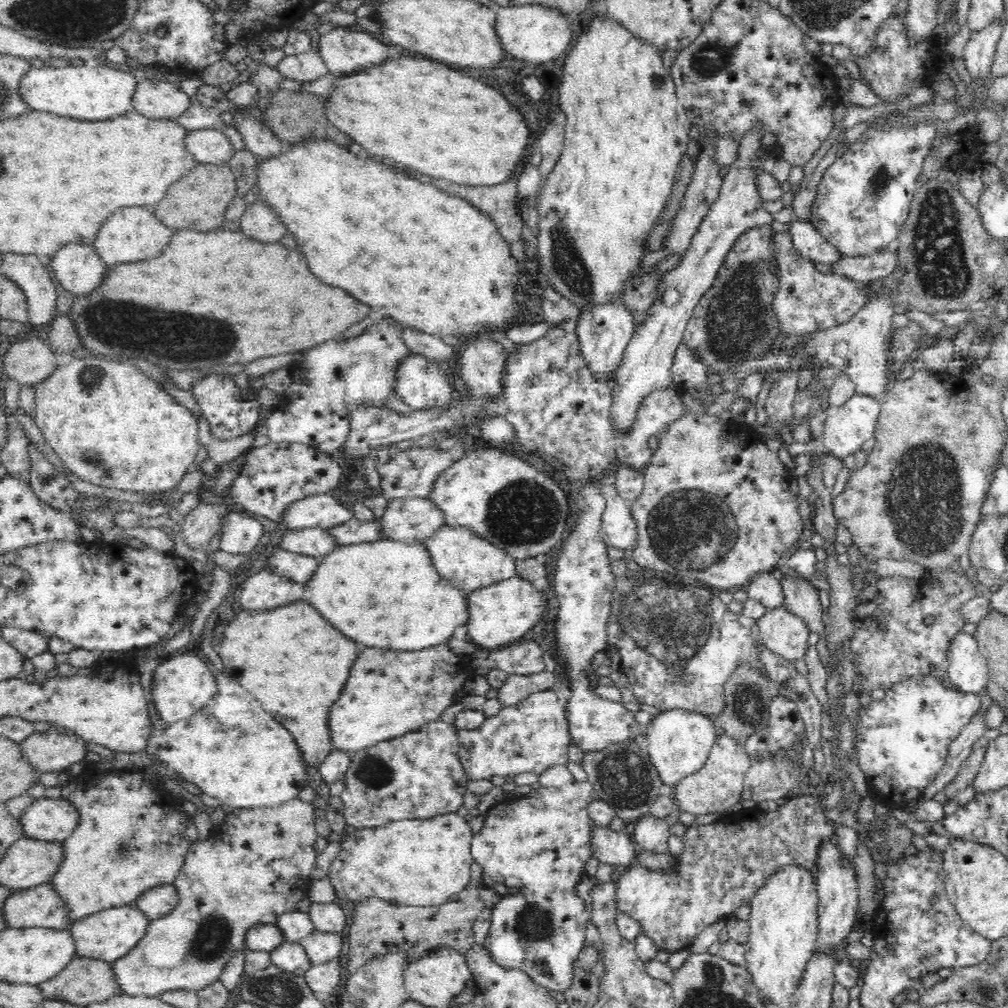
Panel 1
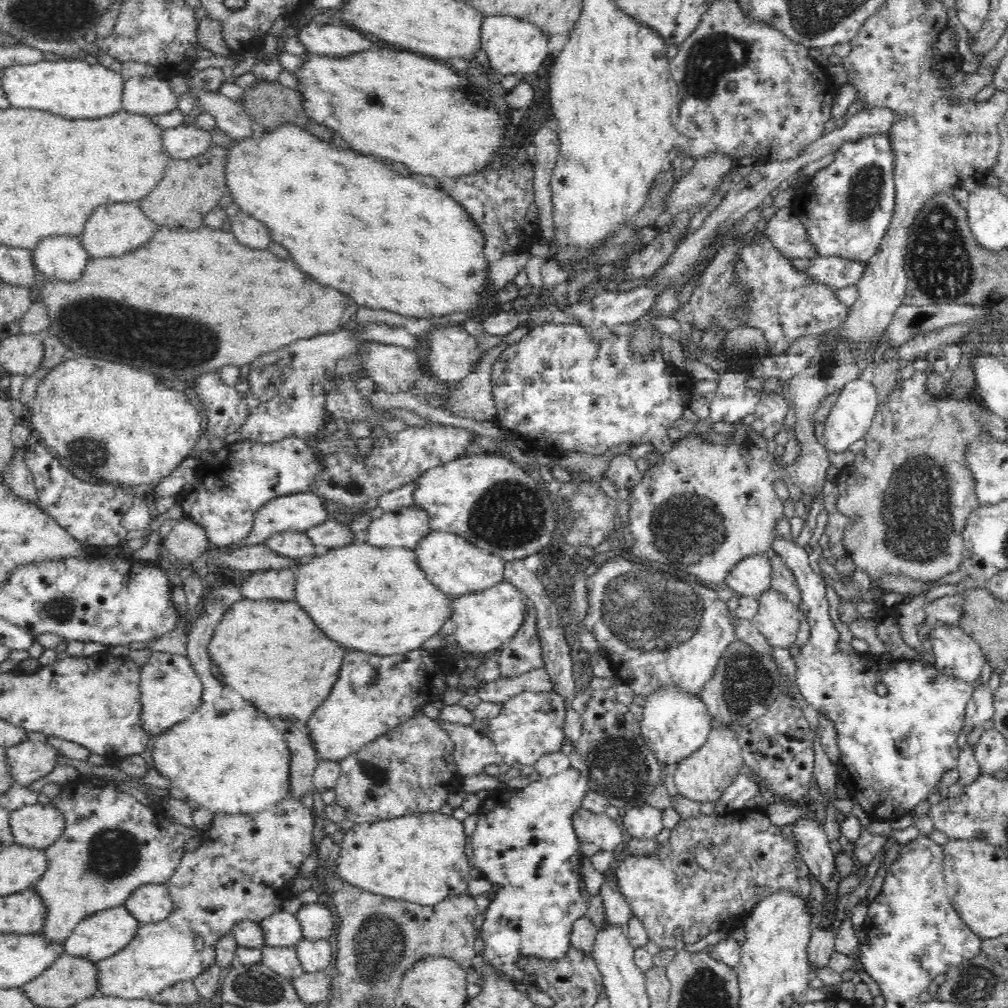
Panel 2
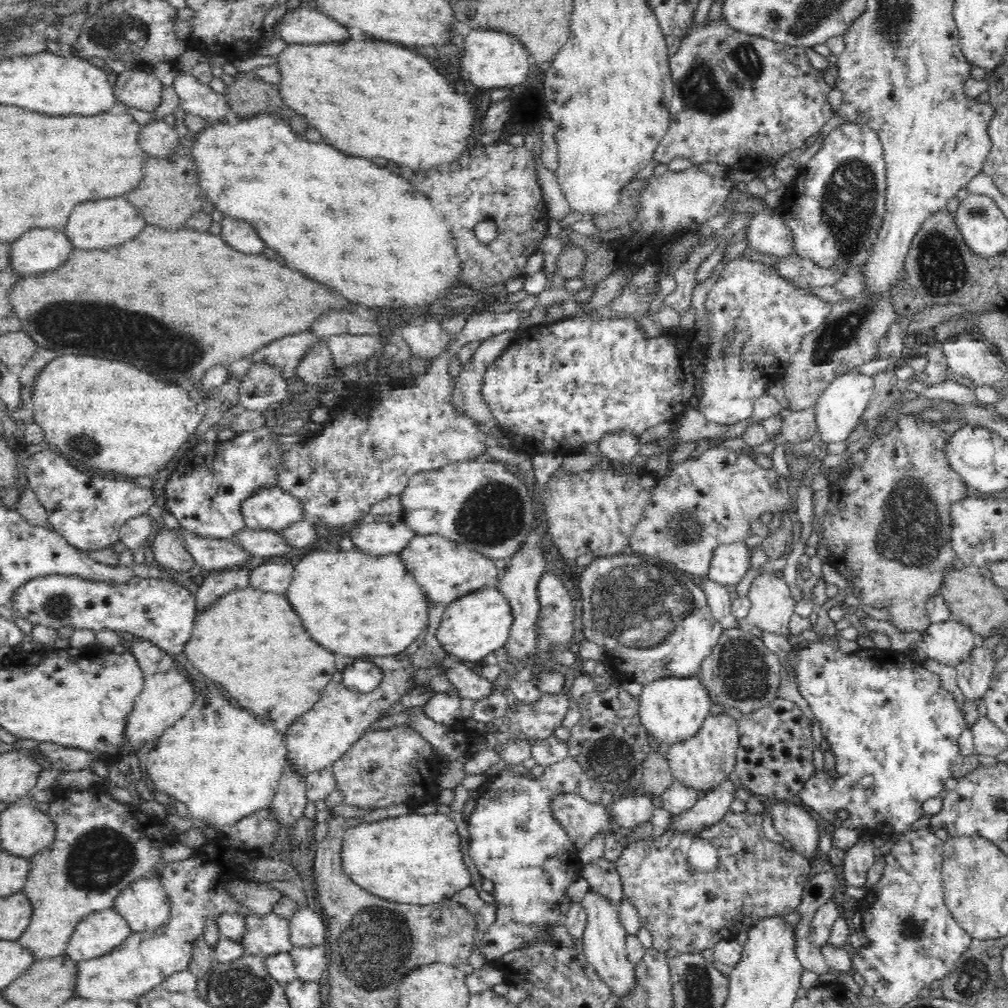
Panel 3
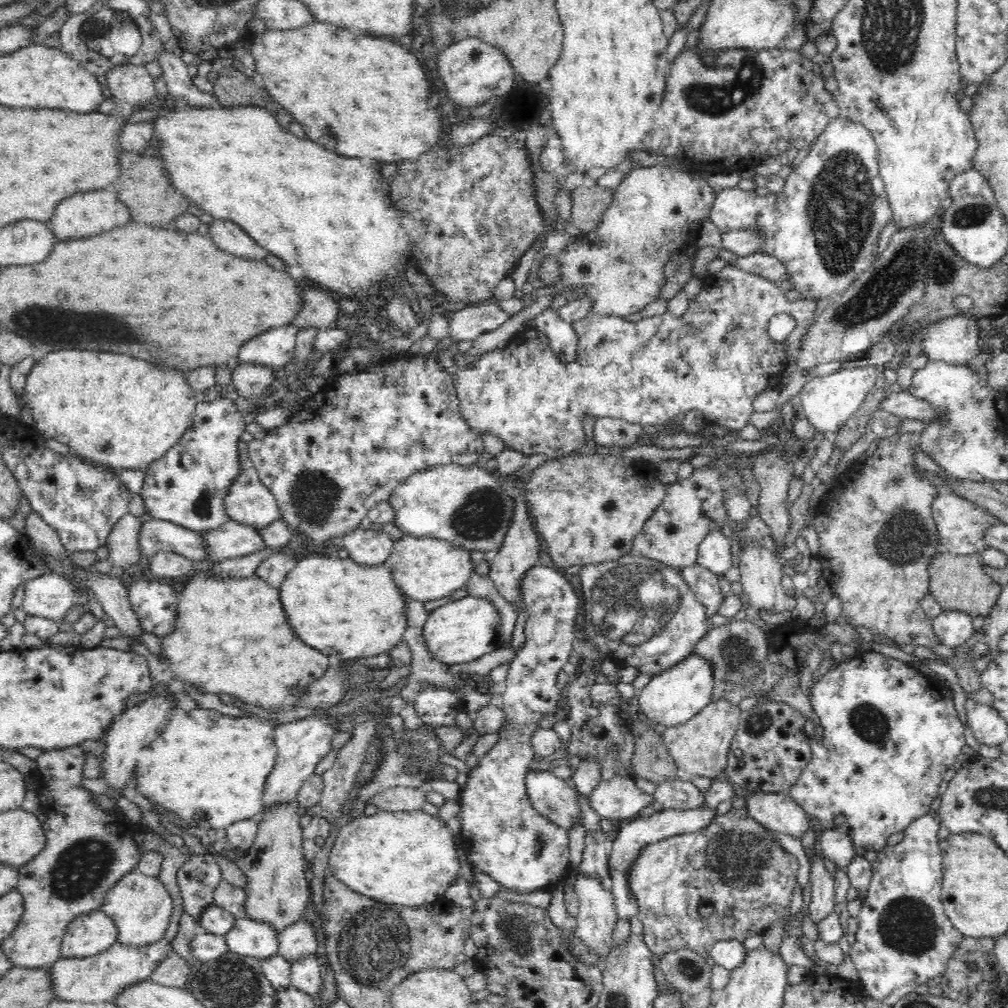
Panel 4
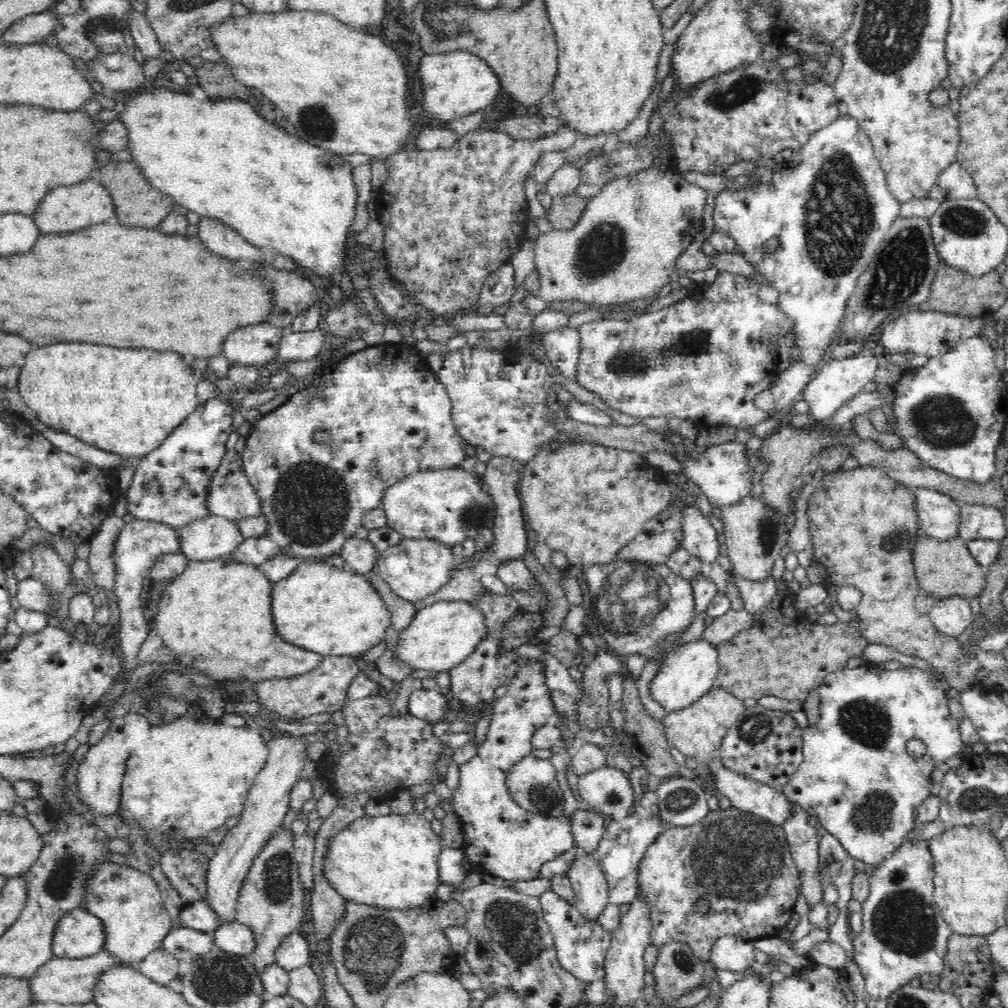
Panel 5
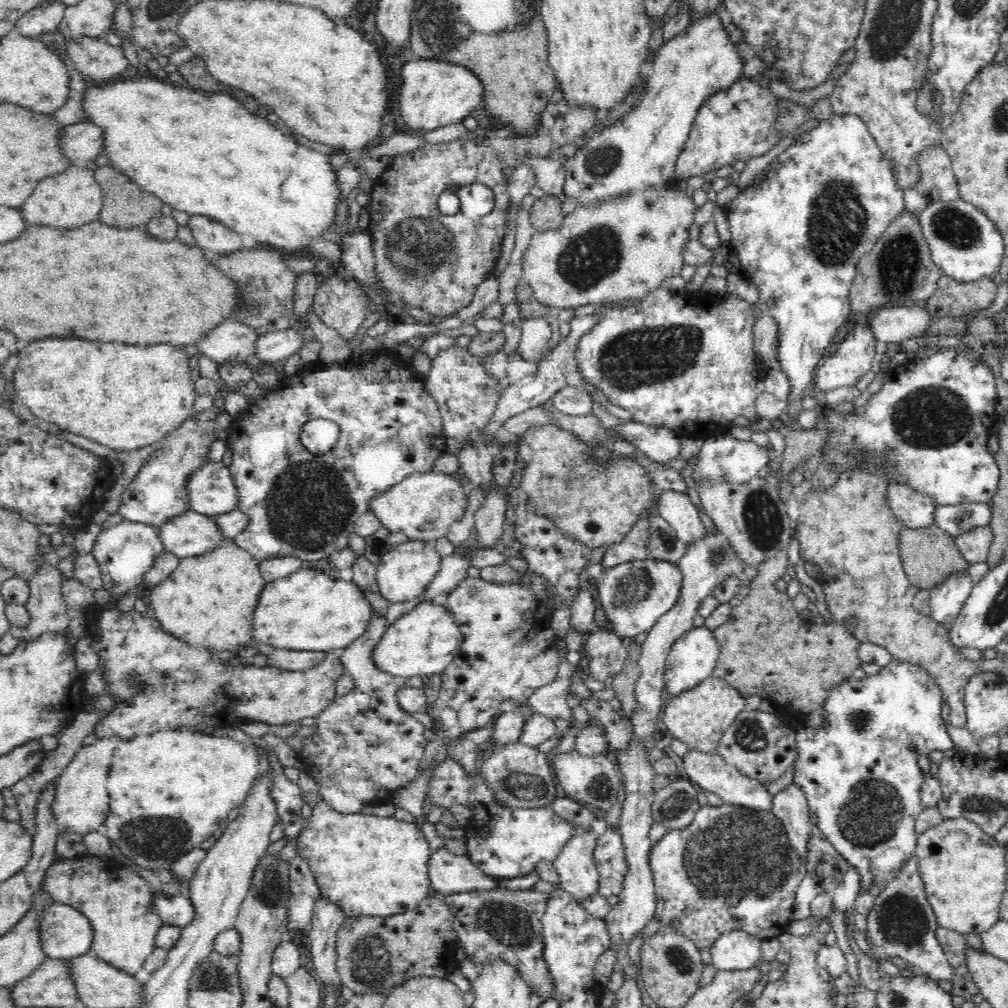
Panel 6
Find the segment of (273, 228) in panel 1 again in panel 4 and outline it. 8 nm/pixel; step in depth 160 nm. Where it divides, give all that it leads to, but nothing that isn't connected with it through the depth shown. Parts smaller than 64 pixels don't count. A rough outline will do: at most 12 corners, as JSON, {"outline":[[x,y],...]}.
{"outline":[[214,219],[210,238],[247,259],[268,254],[238,224]]}

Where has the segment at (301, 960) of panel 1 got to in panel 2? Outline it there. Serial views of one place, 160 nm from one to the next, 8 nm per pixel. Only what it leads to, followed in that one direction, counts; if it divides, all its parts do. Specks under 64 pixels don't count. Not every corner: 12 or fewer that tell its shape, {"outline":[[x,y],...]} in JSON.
{"outline":[[266,945],[261,963],[293,979],[305,973],[295,947]]}

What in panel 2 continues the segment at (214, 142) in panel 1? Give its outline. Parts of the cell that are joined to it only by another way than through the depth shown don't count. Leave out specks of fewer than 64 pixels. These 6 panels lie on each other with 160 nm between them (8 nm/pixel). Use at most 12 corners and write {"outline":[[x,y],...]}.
{"outline":[[196,126],[165,130],[173,159],[205,156],[215,148],[212,134]]}

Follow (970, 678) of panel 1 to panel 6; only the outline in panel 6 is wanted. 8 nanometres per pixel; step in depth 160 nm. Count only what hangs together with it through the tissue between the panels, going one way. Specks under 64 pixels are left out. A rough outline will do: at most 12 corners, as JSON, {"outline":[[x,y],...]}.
{"outline":[[970,575],[931,591],[931,619],[954,624],[973,592]]}

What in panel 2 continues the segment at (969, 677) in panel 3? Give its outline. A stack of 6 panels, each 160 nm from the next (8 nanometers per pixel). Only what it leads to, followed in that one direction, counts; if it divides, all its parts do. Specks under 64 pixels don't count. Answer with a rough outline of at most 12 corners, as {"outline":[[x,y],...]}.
{"outline":[[981,678],[966,710],[964,732],[994,720],[992,691]]}

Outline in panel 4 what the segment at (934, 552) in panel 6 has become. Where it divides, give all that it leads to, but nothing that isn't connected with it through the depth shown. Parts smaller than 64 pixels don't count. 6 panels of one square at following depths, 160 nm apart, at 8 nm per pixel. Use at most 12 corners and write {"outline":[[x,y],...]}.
{"outline":[[978,554],[934,556],[931,596],[944,611],[987,618],[1004,586]]}

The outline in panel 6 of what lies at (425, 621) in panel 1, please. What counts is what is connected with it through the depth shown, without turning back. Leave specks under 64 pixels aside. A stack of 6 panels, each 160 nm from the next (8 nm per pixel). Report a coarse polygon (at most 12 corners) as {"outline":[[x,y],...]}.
{"outline":[[322,570],[267,582],[252,616],[275,648],[348,649],[375,610]]}

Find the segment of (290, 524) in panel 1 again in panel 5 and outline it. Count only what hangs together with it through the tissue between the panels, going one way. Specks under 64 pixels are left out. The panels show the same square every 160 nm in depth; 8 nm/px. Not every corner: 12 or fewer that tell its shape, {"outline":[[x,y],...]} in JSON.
{"outline":[[227,449],[208,507],[231,521],[263,516],[262,499]]}

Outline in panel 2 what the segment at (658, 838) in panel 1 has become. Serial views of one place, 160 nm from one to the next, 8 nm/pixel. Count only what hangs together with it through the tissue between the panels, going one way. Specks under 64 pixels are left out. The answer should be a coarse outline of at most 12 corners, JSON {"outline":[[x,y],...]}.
{"outline":[[644,804],[626,812],[621,826],[634,838],[656,840],[662,811]]}

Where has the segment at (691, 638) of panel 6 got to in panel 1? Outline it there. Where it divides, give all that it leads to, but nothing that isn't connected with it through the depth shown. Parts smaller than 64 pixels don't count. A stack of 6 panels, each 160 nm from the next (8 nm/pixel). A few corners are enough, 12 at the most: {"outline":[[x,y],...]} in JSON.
{"outline":[[664,711],[647,725],[659,780],[674,790],[717,740],[702,714]]}

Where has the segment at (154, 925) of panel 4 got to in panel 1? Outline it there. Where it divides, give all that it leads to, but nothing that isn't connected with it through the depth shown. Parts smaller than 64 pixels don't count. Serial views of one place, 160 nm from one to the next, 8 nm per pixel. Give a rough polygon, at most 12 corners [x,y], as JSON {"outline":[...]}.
{"outline":[[173,884],[147,890],[134,902],[150,920],[179,903]]}

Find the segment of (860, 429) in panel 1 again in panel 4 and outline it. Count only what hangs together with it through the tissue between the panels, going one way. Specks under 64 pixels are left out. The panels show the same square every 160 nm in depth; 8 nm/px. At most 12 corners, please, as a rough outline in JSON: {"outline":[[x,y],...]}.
{"outline":[[847,366],[798,395],[818,434],[834,437],[880,370]]}

